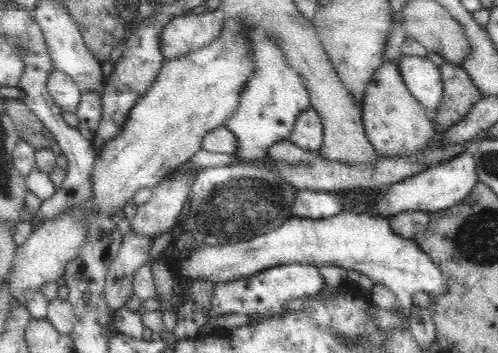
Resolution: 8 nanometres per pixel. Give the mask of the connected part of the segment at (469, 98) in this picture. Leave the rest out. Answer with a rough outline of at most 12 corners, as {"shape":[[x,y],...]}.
{"shape":[[439,66],[443,98],[433,113],[439,131],[458,122],[481,98],[463,68]]}

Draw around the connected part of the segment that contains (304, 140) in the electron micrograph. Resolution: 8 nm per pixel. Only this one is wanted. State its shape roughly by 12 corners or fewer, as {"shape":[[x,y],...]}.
{"shape":[[300,113],[289,139],[307,151],[323,142],[322,119]]}

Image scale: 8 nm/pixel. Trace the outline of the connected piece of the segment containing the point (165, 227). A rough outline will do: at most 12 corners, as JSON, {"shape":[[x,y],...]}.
{"shape":[[174,172],[151,188],[129,221],[138,237],[174,229],[194,177]]}

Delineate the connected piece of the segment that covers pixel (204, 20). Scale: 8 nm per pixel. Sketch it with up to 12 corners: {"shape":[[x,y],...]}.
{"shape":[[203,5],[161,33],[164,61],[219,38],[222,10]]}

